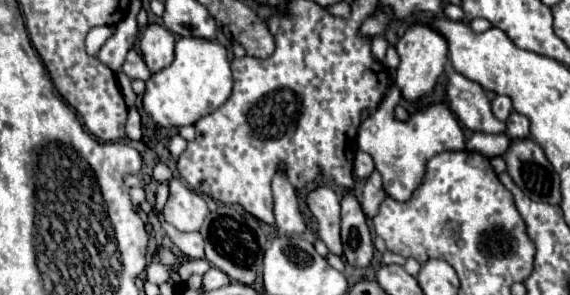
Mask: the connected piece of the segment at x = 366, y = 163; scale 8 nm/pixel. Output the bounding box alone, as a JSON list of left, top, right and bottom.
[354,152,374,180]

